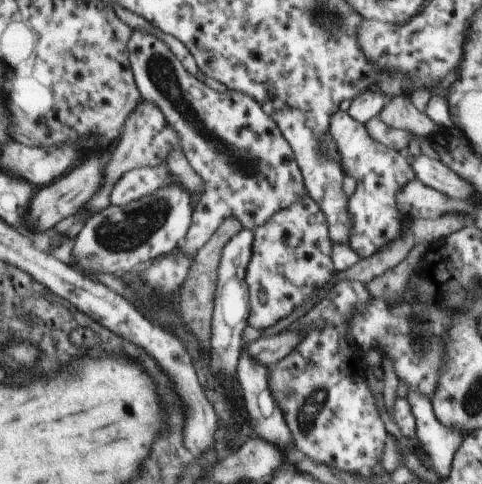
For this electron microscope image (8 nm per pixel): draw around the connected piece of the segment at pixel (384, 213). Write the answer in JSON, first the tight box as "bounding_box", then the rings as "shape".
{"bounding_box":[329,111,415,258],"shape":[[[338,111],[329,121],[329,136],[339,152],[339,168],[356,181],[355,190],[347,197],[347,216],[351,220],[351,234],[347,240],[350,248],[361,258],[379,252],[387,242],[401,234],[404,218],[397,207],[396,196],[415,176],[409,168],[404,153],[379,144],[368,134],[367,128],[356,122],[346,112]]]}

